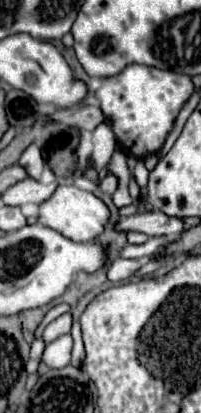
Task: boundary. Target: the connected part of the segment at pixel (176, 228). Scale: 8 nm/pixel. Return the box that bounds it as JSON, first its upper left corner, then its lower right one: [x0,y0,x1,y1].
[119,210,185,236]

